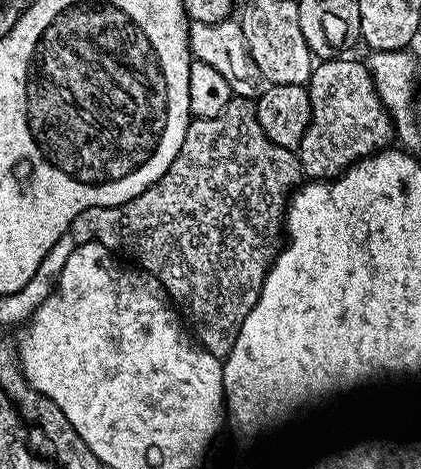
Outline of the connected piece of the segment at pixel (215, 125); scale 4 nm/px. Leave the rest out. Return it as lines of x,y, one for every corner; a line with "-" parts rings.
234,97
224,107
224,111
220,111
220,115
191,120
188,131
184,135
184,143
180,143
180,151
176,155
176,159
172,159
172,167
168,167
168,171
164,171
164,175
155,185
149,185
143,193
136,195
125,205
88,207
84,211
80,211
80,215
76,215
76,219
72,219
68,236
74,240
75,245
83,245
93,241
100,243
104,247
108,247
111,253
121,255
127,262
133,263
146,273
151,273
166,288
167,297
170,298
176,306
177,312
184,318
185,324
188,326
189,332
196,338
197,344
212,355
222,359
225,358
226,352
232,347
232,343
238,334
238,328
242,325
242,320
248,315
248,311
252,311
258,293
262,289
266,273
270,270
270,266
278,254
280,248
278,236
281,238
284,233
284,218
288,198
299,182
303,180
303,177
302,164
298,162
297,152
288,147
280,147
276,143
272,143
272,139
268,139
268,135
264,135
264,131
258,122
255,102
244,97

